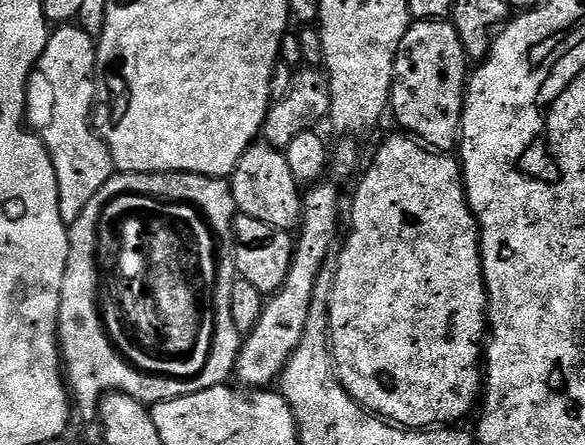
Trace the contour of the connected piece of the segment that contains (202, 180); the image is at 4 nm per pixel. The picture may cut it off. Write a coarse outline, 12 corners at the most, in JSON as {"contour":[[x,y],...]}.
{"contour":[[160,173],[159,198],[189,203],[222,228],[218,345],[204,375],[211,389],[231,380],[243,334],[232,319],[234,219],[225,177]]}

